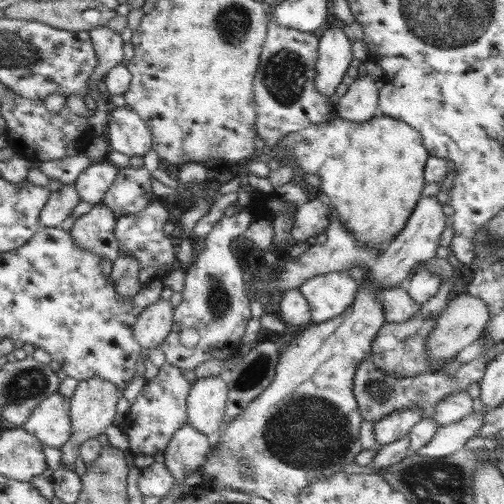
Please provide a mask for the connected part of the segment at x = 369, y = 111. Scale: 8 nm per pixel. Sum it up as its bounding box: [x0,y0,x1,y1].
[334,75,380,122]

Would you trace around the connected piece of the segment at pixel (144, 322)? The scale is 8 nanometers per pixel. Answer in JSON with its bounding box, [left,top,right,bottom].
[134,299,175,350]

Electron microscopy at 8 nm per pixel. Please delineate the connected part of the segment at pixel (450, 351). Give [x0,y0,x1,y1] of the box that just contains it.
[425,293,488,361]

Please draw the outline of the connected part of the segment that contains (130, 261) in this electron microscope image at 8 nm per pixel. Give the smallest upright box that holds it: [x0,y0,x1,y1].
[112,254,144,298]

